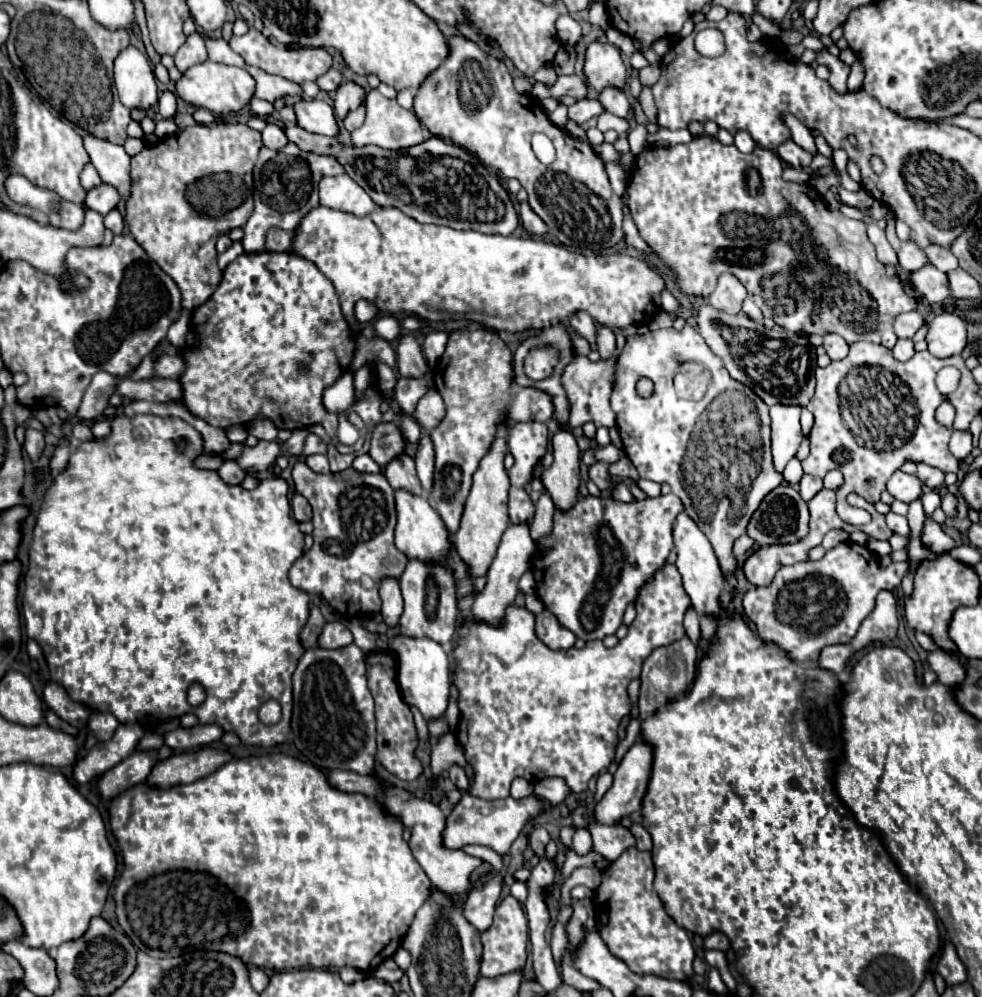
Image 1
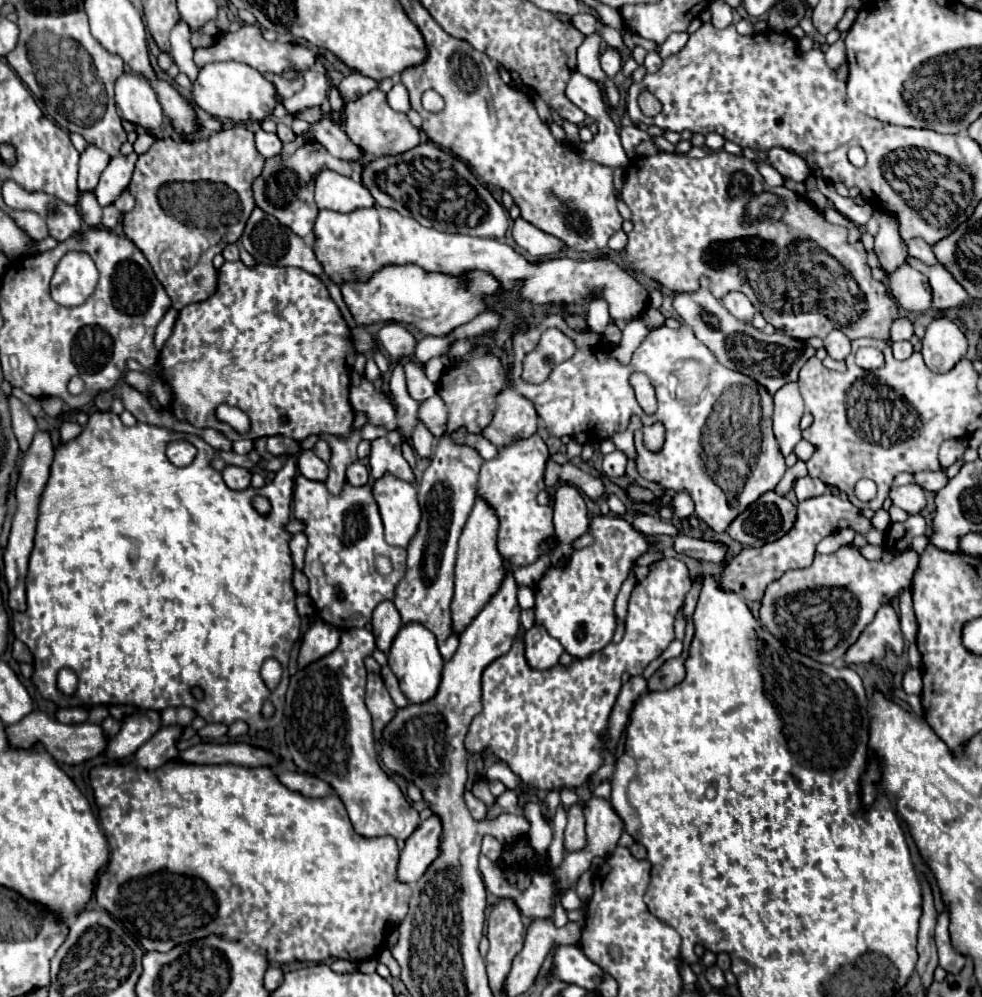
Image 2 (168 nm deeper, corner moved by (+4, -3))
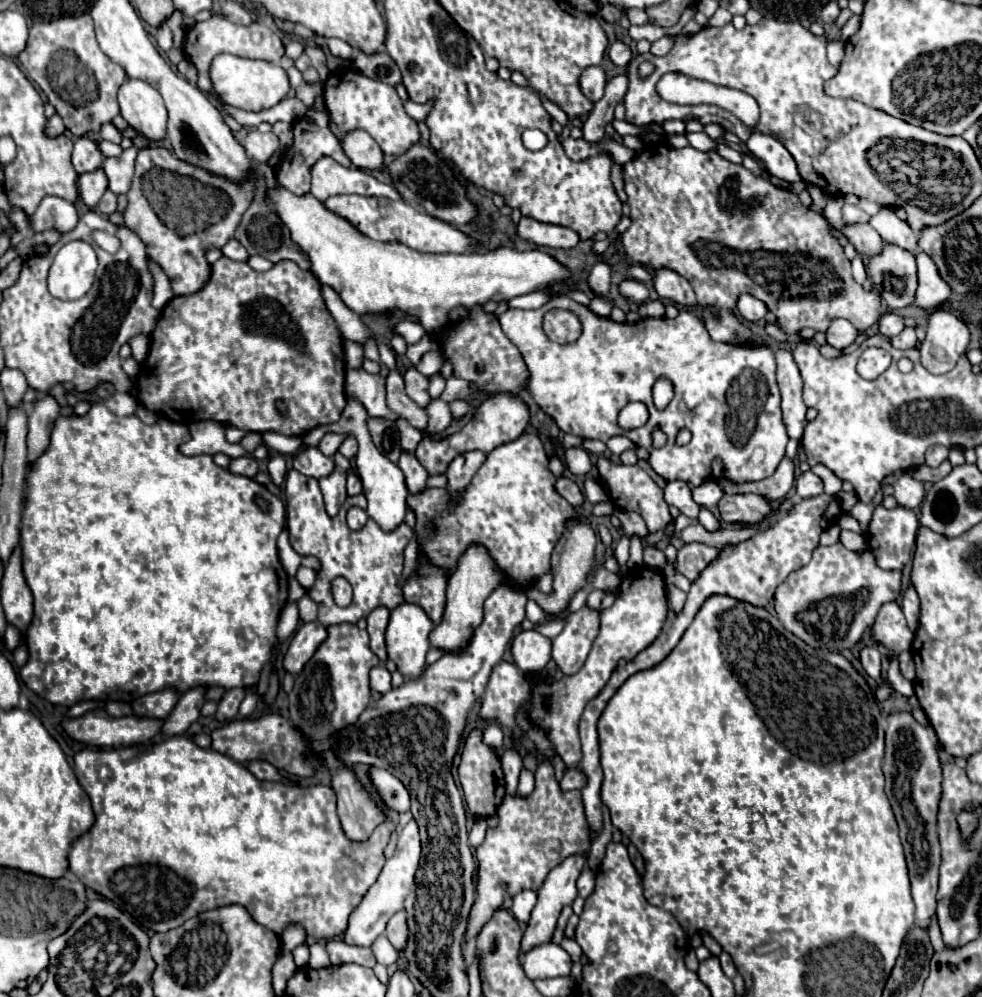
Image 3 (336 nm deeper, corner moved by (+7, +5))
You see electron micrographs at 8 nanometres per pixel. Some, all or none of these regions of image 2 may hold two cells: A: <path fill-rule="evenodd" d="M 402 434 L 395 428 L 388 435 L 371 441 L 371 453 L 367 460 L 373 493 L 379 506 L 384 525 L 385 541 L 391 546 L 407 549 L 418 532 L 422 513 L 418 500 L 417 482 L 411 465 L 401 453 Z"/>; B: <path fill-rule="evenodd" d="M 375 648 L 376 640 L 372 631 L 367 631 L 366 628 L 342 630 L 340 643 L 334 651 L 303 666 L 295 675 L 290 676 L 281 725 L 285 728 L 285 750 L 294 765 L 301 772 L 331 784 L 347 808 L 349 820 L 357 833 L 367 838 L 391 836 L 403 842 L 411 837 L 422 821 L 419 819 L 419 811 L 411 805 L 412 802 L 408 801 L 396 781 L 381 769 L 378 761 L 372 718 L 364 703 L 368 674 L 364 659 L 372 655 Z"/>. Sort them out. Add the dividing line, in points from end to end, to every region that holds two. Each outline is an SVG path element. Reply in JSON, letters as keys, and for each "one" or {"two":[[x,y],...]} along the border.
{"A":{"two":[[371,481],[389,473],[392,476],[416,485]]},"B":"one"}

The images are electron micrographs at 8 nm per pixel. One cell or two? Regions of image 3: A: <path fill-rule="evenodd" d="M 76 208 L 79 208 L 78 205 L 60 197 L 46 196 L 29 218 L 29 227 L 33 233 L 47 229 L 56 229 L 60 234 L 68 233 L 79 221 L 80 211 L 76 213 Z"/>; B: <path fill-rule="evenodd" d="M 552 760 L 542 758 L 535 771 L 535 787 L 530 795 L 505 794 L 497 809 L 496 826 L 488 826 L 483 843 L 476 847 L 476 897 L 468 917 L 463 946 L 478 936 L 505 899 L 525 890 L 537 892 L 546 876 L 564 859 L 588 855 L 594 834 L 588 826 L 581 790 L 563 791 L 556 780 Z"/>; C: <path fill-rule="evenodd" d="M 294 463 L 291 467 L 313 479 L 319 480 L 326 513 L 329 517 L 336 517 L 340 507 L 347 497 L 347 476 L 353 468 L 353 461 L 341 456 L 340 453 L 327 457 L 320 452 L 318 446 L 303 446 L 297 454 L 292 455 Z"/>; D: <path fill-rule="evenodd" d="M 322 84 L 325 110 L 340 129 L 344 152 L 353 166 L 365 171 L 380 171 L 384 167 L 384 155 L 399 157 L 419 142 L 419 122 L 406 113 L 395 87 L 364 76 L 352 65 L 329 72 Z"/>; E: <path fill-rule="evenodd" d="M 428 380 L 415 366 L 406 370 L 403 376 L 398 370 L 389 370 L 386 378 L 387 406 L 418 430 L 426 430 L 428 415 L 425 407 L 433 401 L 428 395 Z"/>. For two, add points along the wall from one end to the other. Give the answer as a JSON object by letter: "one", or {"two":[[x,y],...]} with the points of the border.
{"A":"one","B":"one","C":{"two":[[333,457],[333,469],[326,476],[318,479]]},"D":{"two":[[342,136],[352,130],[361,129],[369,135],[385,154]]},"E":{"two":[[403,376],[405,392],[418,405],[424,408]]}}

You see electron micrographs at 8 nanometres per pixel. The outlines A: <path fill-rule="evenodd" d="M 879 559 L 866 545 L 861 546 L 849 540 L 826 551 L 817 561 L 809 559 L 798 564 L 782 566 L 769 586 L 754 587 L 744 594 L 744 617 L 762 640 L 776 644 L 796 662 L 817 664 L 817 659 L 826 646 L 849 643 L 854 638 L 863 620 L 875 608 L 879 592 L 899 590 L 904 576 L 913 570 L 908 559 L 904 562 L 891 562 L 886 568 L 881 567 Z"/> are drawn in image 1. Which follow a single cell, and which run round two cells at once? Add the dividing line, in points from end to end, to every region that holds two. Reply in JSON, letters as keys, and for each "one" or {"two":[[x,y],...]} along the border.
{"A":"one"}

